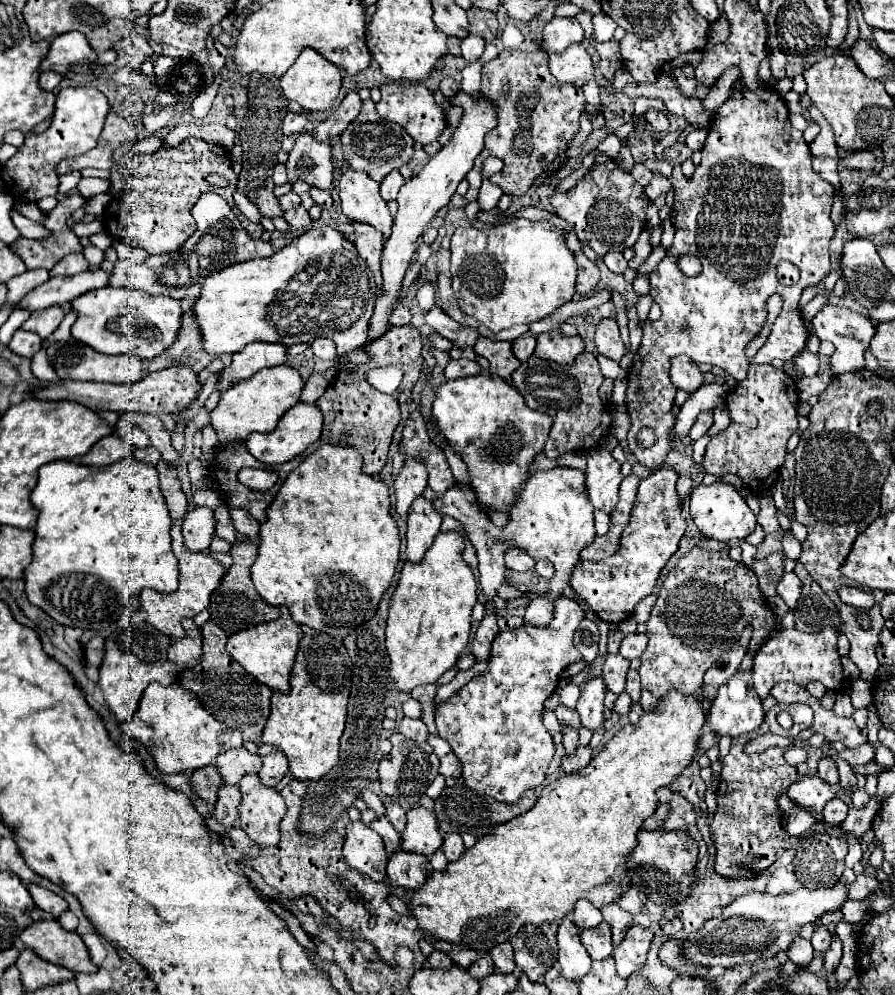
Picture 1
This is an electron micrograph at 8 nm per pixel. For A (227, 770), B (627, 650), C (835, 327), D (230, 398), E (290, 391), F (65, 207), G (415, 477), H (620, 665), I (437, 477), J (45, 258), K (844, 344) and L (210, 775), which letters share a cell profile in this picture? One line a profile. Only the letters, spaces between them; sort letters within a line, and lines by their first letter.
A
B
C K
D E
F J
G
H
I
L

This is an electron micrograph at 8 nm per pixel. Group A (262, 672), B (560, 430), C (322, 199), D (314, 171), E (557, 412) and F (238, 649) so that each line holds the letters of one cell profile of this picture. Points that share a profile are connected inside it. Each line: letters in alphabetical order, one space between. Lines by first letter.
A F
B E
C
D

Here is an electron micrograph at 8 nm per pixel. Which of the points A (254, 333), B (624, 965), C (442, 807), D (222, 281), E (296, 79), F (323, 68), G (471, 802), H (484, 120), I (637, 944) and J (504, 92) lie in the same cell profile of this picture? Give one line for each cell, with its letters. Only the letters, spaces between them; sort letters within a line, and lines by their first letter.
A D
B I
C G
E F
H
J

